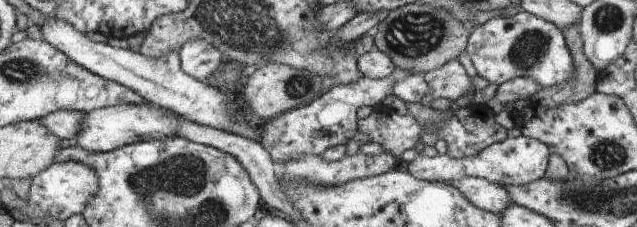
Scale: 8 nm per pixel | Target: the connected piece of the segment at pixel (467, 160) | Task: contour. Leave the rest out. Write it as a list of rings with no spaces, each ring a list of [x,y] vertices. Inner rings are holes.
[[[528,136],[505,138],[501,142],[493,143],[487,149],[479,151],[475,156],[451,158],[446,154],[428,157],[418,154],[408,164],[407,172],[418,179],[439,181],[444,183],[457,182],[461,178],[481,177],[501,185],[519,186],[537,182],[546,176],[550,148],[540,140]]]

